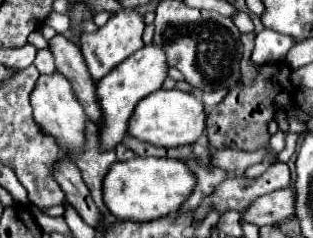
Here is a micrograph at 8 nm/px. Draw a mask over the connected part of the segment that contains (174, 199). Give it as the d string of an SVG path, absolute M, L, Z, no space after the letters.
M134 157L130 161L116 161L110 165L104 183L102 195L108 211L118 221L154 221L176 213L182 201L190 195L194 187L194 175L184 161L176 159L156 159L156 157Z

